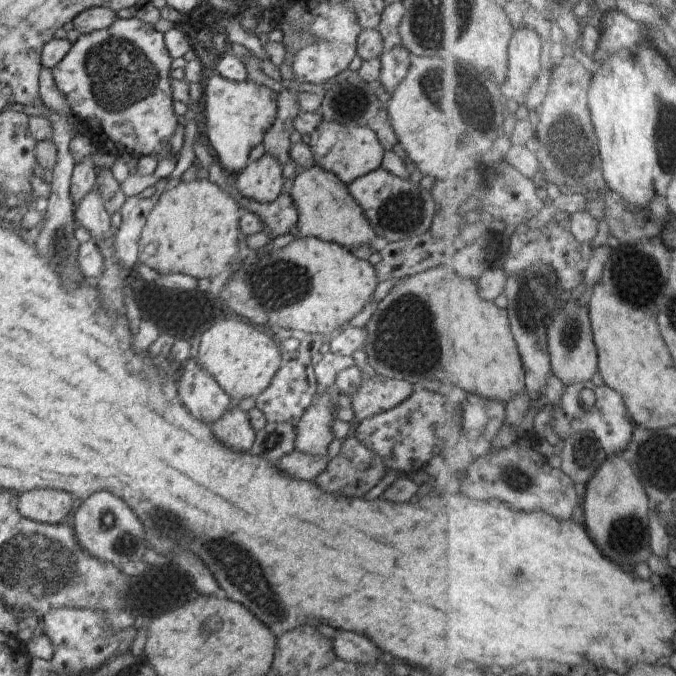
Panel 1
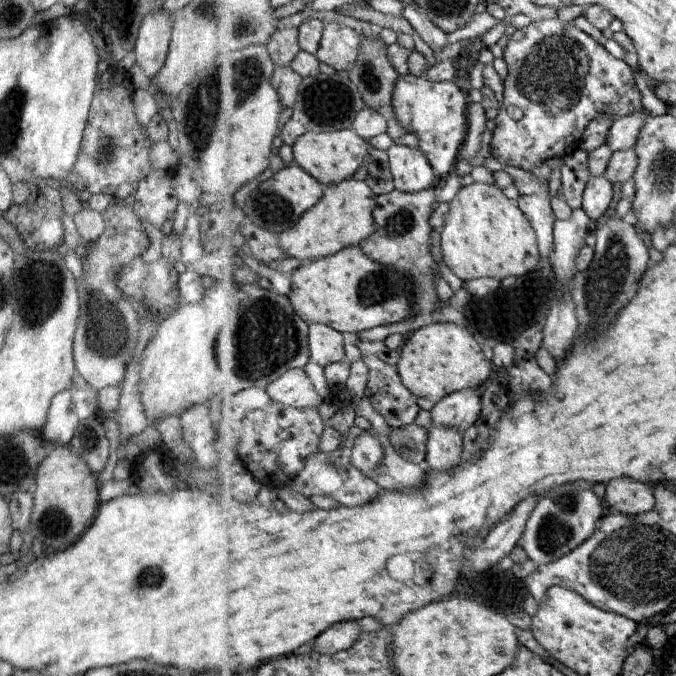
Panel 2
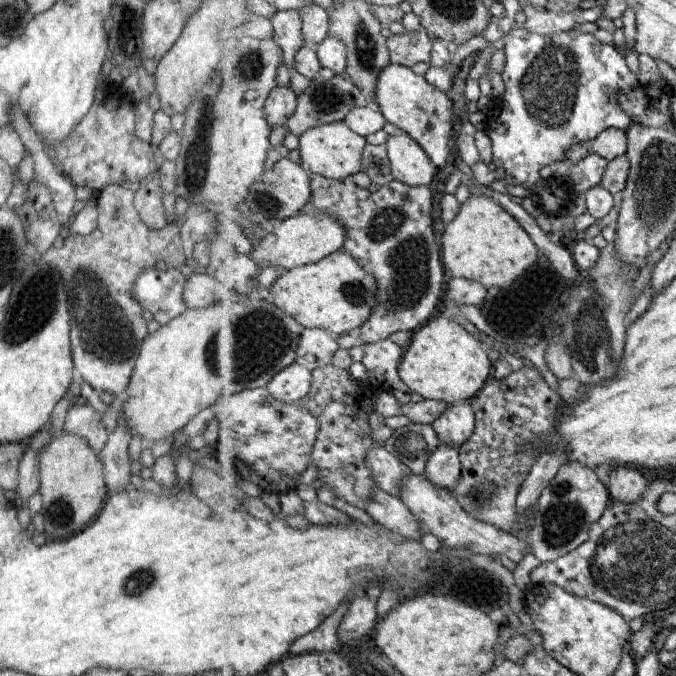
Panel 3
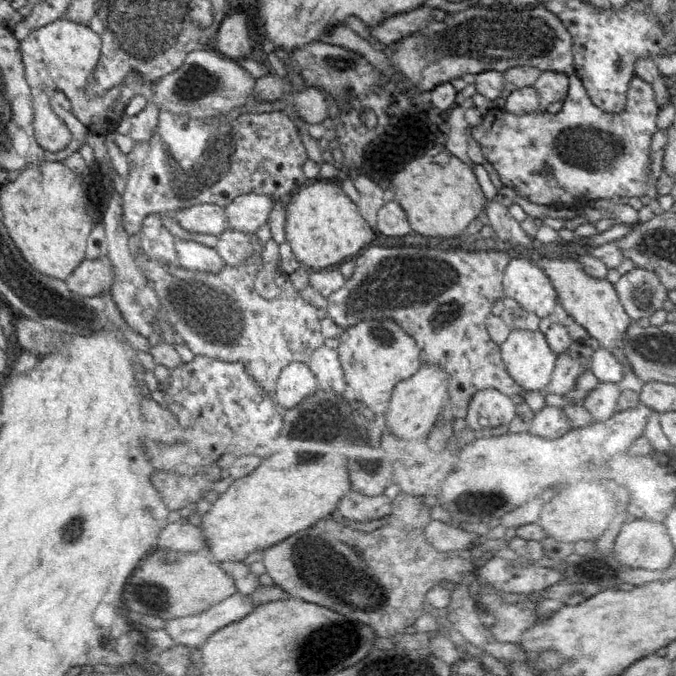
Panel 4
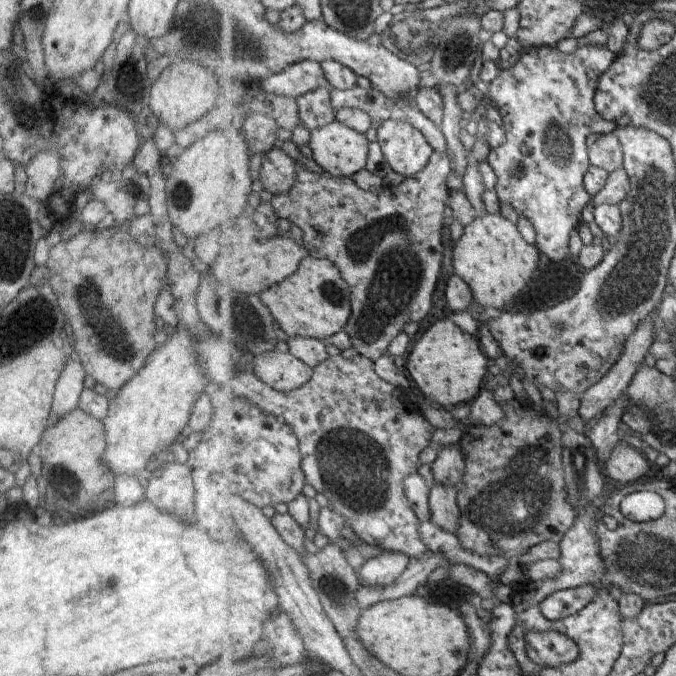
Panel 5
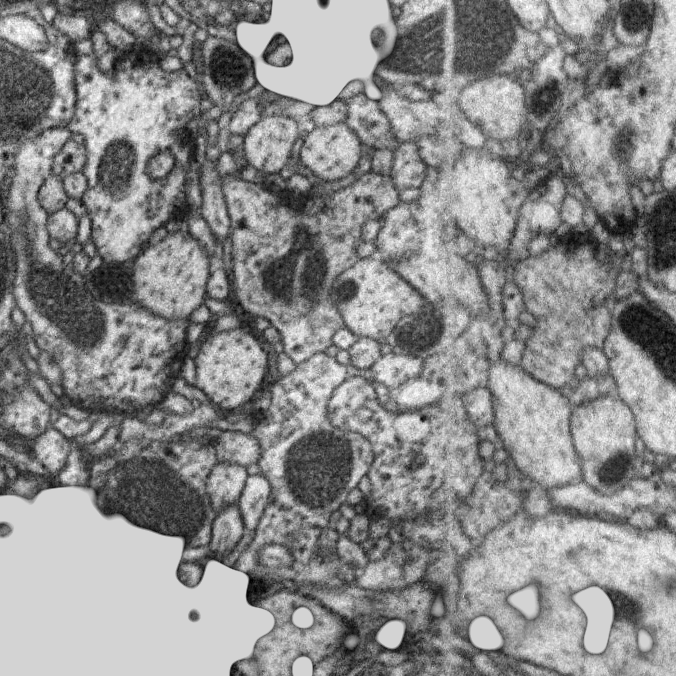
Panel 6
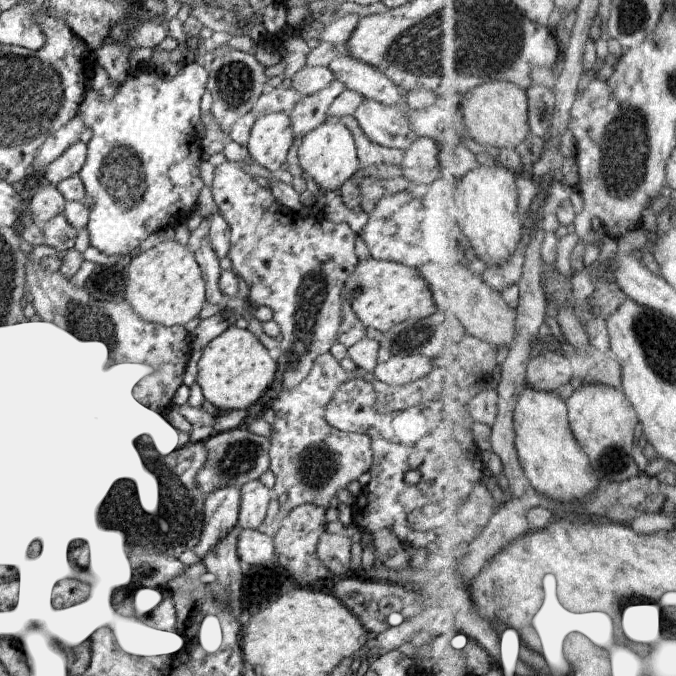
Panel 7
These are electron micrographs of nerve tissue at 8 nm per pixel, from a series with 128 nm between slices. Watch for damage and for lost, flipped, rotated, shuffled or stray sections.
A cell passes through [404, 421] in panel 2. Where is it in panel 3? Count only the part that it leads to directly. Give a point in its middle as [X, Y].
[382, 358]

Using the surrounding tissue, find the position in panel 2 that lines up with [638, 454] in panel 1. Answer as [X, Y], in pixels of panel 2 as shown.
[37, 454]

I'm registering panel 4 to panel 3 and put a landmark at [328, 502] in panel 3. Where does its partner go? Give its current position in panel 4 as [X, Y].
[174, 332]

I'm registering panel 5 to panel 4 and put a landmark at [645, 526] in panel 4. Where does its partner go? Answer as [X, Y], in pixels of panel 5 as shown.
[178, 15]

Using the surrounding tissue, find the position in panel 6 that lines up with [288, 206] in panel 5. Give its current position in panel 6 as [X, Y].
[387, 206]

